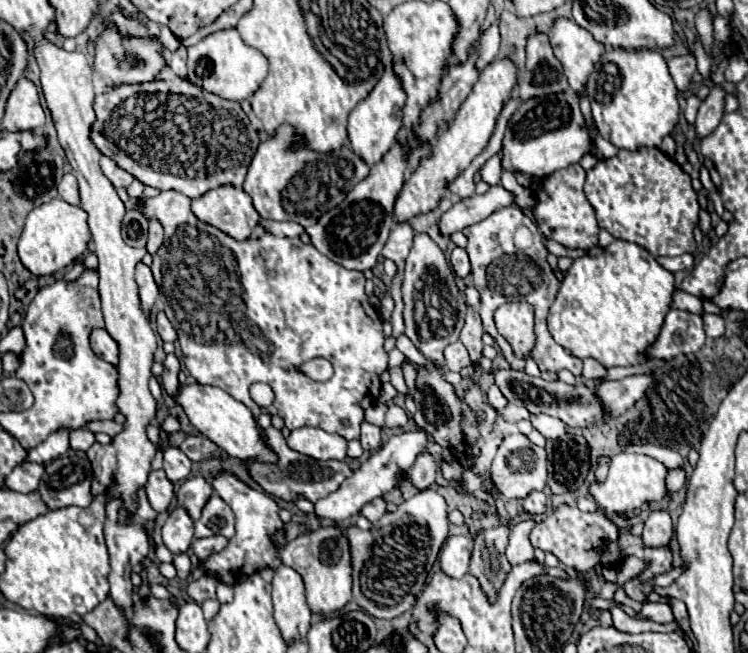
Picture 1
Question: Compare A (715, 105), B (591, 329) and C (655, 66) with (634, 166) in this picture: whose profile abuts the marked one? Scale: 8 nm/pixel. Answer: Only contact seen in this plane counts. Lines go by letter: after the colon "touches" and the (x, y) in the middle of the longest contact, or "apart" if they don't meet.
A: apart
B: touches (637, 244)
C: touches (638, 147)

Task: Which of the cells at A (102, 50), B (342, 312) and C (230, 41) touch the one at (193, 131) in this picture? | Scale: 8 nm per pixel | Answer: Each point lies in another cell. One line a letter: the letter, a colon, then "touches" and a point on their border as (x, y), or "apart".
A: touches (134, 83)
B: touches (178, 192)
C: touches (211, 92)

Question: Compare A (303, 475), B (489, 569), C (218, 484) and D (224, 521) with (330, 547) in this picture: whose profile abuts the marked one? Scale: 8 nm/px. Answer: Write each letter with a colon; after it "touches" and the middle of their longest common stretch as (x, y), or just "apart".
A: apart
B: apart
C: touches (278, 557)
D: apart

